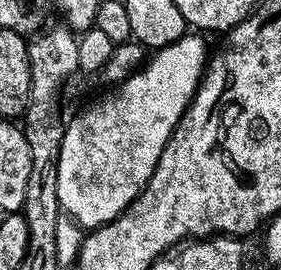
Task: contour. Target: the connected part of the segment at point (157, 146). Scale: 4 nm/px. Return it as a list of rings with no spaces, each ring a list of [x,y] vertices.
[[[186,35],[181,37],[175,43],[171,43],[167,47],[156,50],[148,58],[147,64],[133,73],[127,80],[122,81],[120,85],[116,86],[106,97],[101,97],[98,101],[93,101],[85,110],[82,111],[78,117],[68,118],[65,125],[65,134],[63,135],[63,143],[59,147],[59,203],[61,204],[62,214],[68,220],[75,222],[76,225],[81,226],[82,230],[92,231],[98,229],[101,225],[111,223],[116,217],[123,212],[123,210],[133,202],[139,194],[143,191],[145,184],[151,179],[151,175],[155,171],[155,167],[161,158],[161,152],[167,147],[167,143],[171,139],[171,135],[175,131],[175,127],[179,123],[179,119],[189,105],[193,102],[193,96],[196,95],[197,89],[201,85],[201,79],[205,76],[207,68],[207,53],[205,57],[205,41],[204,36]]]

